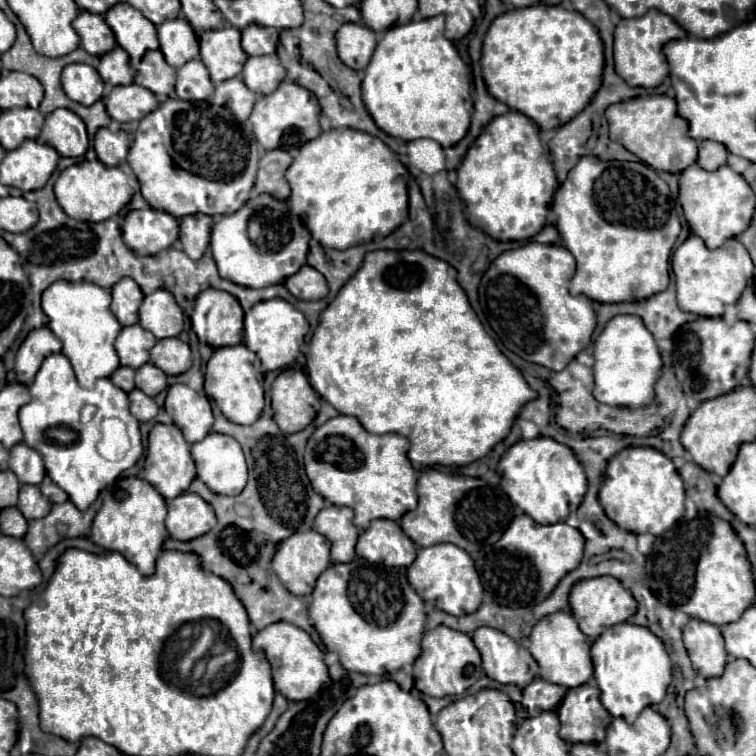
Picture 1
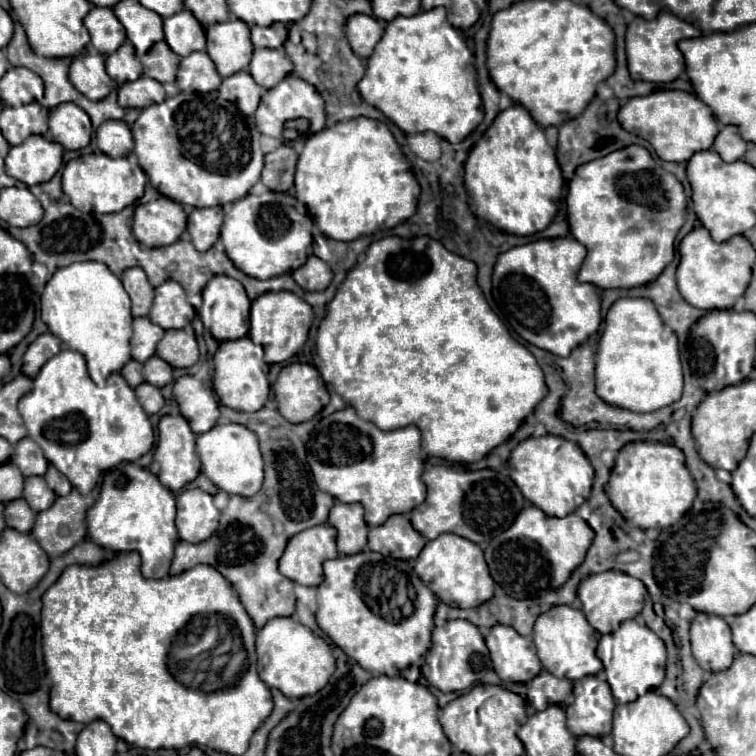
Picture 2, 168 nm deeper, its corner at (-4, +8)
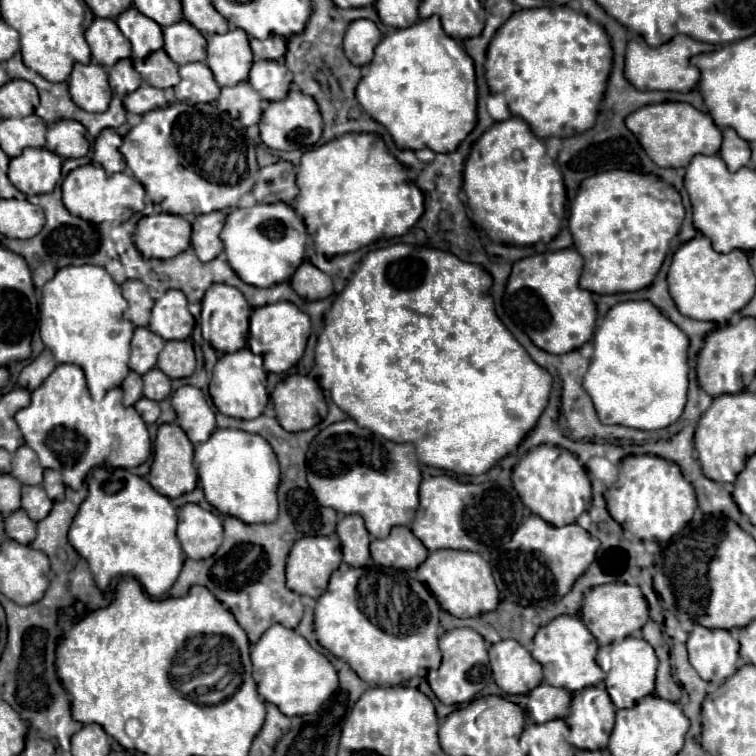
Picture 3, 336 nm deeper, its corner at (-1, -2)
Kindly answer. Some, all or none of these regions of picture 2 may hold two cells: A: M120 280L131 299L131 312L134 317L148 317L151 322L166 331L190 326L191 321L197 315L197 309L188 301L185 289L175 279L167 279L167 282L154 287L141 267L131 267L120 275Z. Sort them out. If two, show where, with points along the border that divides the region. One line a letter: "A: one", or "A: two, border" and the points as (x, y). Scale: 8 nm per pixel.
A: two, border (155, 287), (152, 302), (148, 316)

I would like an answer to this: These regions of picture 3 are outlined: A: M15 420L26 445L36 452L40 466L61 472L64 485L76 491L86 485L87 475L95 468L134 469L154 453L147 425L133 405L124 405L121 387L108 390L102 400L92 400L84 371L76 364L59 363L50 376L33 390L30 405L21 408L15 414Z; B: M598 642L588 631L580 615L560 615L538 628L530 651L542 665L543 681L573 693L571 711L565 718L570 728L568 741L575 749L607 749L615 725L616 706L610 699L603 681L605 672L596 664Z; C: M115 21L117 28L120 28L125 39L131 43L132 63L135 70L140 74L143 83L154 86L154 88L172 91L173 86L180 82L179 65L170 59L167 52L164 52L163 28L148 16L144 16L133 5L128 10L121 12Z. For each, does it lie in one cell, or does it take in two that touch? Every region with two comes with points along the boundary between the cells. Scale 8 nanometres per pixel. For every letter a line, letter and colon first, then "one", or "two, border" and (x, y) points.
A: one
B: two, border (601, 684), (587, 685), (573, 693)
C: two, border (162, 49), (156, 49), (142, 58), (134, 56), (132, 58)

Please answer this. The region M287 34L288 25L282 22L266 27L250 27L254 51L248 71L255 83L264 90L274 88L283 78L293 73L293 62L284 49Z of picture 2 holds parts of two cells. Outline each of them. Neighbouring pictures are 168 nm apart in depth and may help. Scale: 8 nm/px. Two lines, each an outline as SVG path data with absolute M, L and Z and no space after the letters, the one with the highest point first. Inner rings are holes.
M282 22L272 24L272 26L252 26L250 27L250 40L254 49L275 49L284 47L287 41L288 25Z
M284 47L254 49L248 71L264 90L274 88L293 73L293 62L285 52Z

